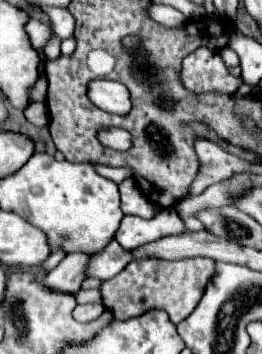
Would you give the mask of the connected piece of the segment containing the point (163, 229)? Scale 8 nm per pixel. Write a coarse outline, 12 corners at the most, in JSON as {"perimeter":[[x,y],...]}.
{"perimeter":[[175,209],[153,219],[125,215],[115,239],[137,249],[167,235],[187,233]]}

